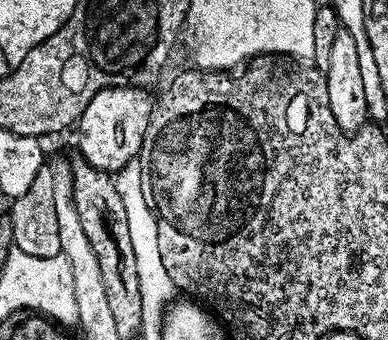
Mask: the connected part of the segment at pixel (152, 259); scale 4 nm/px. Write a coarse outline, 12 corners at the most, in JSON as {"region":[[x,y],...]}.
{"region":[[140,163],[115,183],[139,262],[143,314],[162,317],[175,289],[159,258],[157,219]]}

